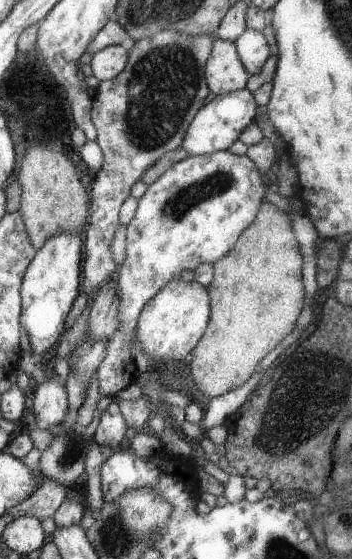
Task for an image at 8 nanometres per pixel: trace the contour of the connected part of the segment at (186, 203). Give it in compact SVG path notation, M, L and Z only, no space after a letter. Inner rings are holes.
M219 150L205 155L187 156L175 162L166 169L153 183L147 185L144 193L137 200L137 207L133 219L126 225L125 260L114 274L117 283L117 297L119 297L119 321L117 329L110 336L105 345L105 357L95 370L95 379L99 397L115 397L117 391L135 384L139 372L135 368L131 356L131 335L135 331L141 307L145 301L153 297L157 291L181 271L191 271L195 265L214 263L229 251L241 230L245 229L257 215L259 205L265 199L264 188L266 181L255 164L247 155L235 155L229 150Z

